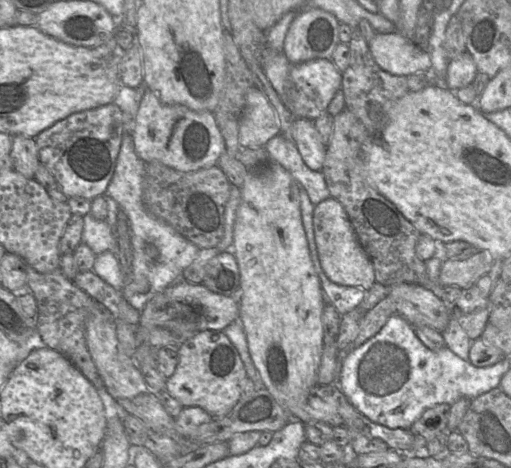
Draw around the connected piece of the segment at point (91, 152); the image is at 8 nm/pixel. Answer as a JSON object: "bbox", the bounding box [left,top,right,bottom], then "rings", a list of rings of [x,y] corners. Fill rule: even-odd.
{"bbox":[34,103,123,200],"rings":[[[115,103],[73,113],[43,130],[34,139],[39,161],[69,197],[93,200],[102,196],[113,176],[123,135],[123,114]]]}

